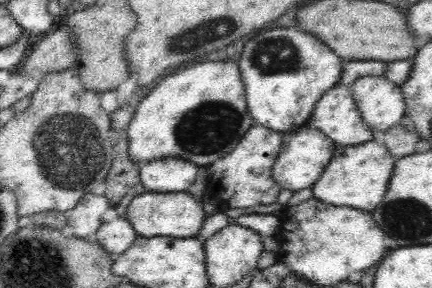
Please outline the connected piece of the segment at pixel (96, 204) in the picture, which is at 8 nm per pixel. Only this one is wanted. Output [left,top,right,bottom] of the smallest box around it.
[67,194,110,240]

